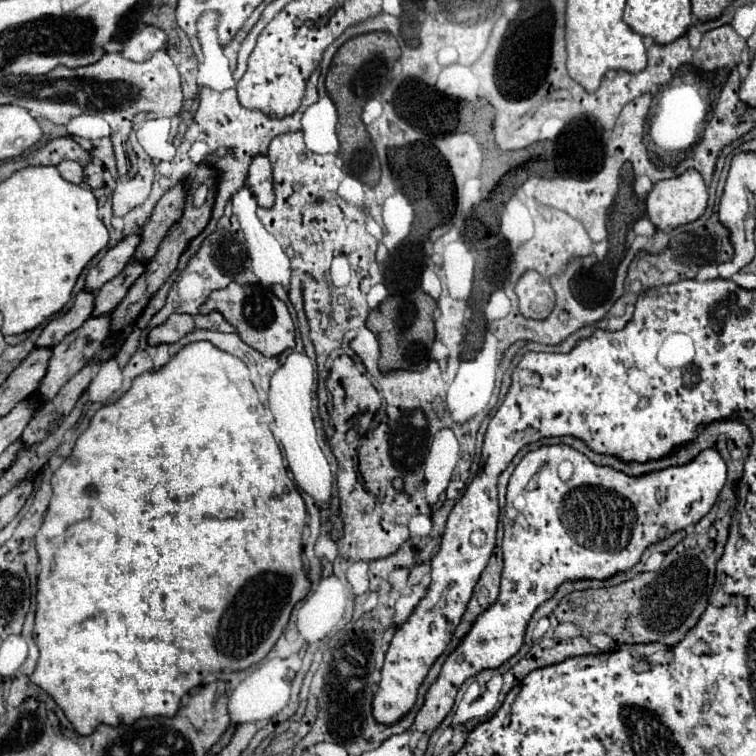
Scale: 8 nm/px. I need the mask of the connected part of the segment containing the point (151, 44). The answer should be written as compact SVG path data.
M144 27L142 31L134 33L122 47L122 55L130 61L144 61L154 51L162 49L166 45L166 33L158 27Z

